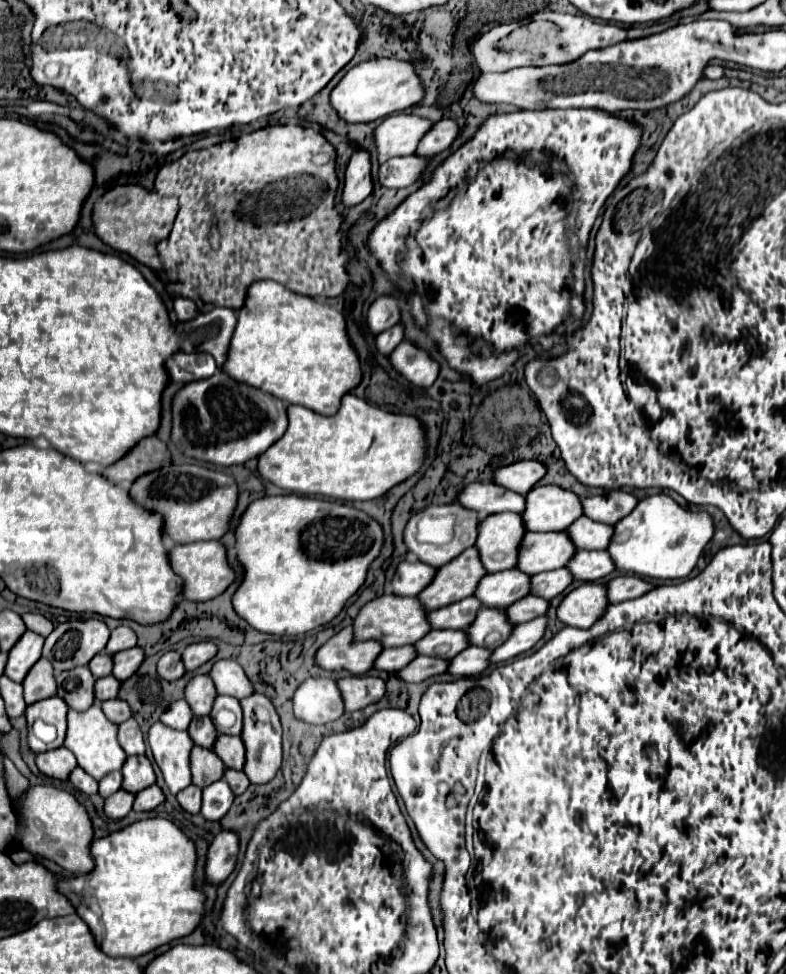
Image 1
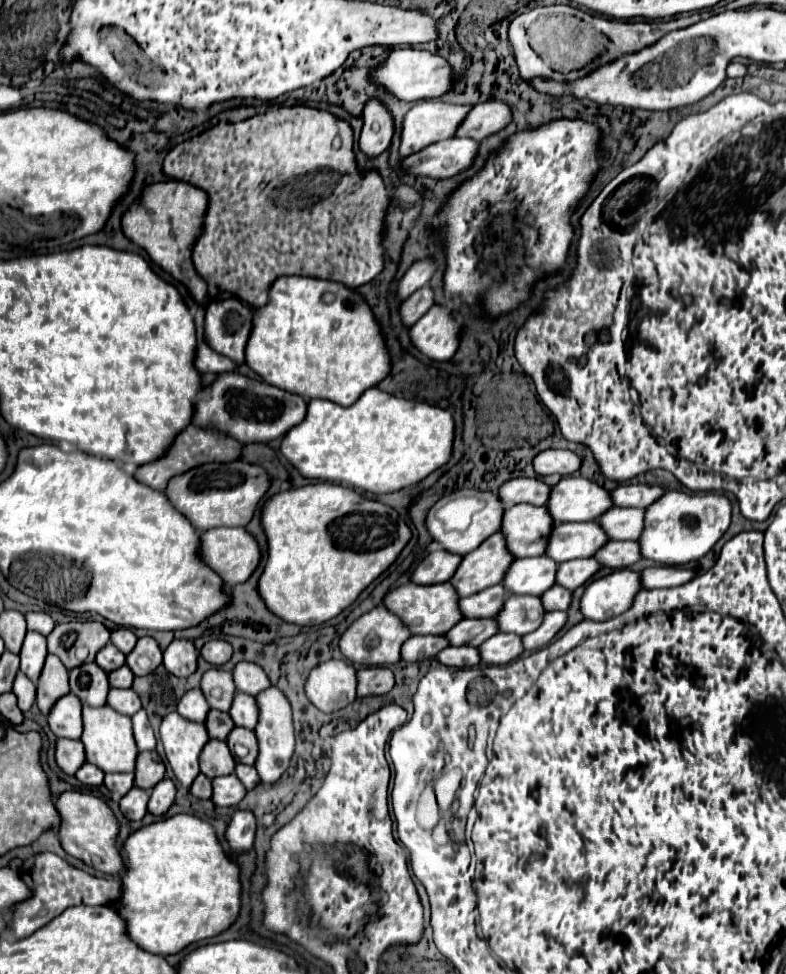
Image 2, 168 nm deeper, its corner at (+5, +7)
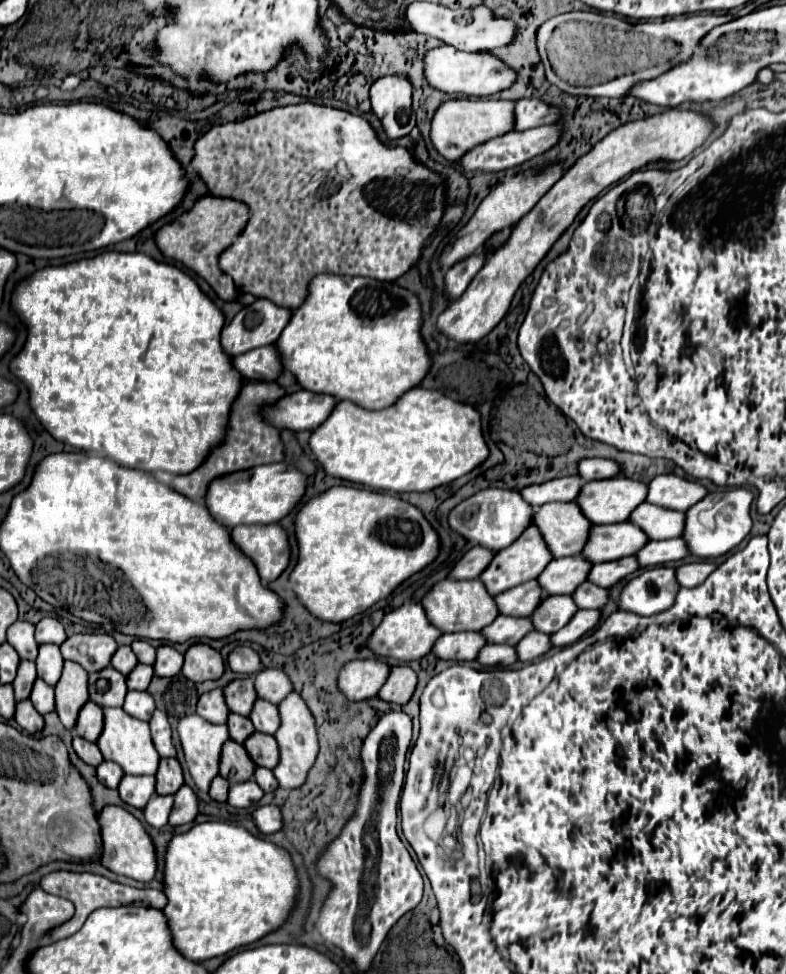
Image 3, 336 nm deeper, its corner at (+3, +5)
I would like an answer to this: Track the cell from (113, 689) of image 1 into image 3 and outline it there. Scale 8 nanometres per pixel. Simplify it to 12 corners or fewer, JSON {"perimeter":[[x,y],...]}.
{"perimeter":[[138,664],[128,674],[130,690],[146,690],[154,676],[154,668]]}

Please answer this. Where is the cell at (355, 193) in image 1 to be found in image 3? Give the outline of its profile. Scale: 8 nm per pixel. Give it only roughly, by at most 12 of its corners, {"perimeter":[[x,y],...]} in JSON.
{"perimeter":[[378,78],[370,88],[374,114],[390,140],[416,126],[412,82]]}

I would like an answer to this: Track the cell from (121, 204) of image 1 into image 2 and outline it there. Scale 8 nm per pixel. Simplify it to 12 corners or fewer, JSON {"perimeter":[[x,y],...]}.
{"perimeter":[[186,182],[144,186],[122,232],[204,302],[190,248],[206,194]]}

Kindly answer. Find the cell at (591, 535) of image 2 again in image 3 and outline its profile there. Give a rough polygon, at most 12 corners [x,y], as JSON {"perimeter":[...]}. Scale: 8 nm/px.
{"perimeter":[[632,522],[592,526],[582,556],[612,562],[650,542]]}

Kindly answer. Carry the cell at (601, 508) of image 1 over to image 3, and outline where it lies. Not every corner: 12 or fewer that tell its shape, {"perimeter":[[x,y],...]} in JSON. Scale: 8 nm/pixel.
{"perimeter":[[676,474],[650,482],[648,502],[688,510],[708,488]]}

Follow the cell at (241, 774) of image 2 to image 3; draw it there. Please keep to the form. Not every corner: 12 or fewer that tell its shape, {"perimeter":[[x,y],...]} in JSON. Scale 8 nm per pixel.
{"perimeter":[[256,768],[254,780],[266,792],[278,788],[274,772]]}

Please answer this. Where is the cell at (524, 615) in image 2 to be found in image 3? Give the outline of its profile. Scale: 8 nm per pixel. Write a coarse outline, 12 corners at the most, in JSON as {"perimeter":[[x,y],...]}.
{"perimeter":[[548,596],[532,614],[536,630],[554,634],[580,608],[572,596]]}

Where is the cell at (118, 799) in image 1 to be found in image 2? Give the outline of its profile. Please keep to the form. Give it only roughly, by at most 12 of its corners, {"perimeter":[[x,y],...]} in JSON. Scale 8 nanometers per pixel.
{"perimeter":[[130,788],[118,802],[128,820],[142,820],[150,792]]}

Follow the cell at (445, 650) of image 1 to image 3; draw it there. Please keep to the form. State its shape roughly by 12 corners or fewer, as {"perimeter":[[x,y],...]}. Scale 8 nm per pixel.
{"perimeter":[[500,616],[484,628],[494,644],[516,644],[532,630],[530,618]]}

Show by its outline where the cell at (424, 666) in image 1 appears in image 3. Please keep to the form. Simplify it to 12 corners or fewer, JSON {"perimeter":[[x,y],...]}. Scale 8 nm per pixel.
{"perimeter":[[492,644],[478,662],[484,666],[512,666],[518,662],[514,646]]}

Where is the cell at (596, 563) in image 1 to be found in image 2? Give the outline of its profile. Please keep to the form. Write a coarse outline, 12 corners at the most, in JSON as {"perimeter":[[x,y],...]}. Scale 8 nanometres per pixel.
{"perimeter":[[636,542],[604,544],[596,554],[604,568],[626,568],[638,562]]}

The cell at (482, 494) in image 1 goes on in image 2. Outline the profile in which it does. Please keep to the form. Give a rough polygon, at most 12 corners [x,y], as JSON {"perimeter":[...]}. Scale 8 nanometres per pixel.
{"perimeter":[[512,478],[498,488],[504,506],[544,506],[550,486]]}

